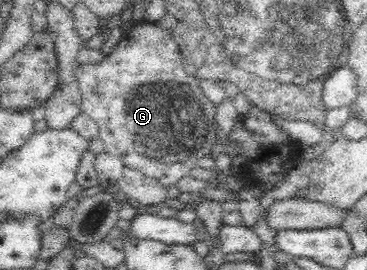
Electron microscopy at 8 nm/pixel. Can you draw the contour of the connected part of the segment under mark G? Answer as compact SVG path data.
M136 22L124 31L121 42L101 62L79 64L74 71L82 96L81 113L97 123L97 137L103 140L104 151L118 156L125 167L138 170L161 186L175 185L181 178L190 176L191 170L198 167L197 161L211 154L219 141L216 104L207 98L199 79L187 74L179 47L169 30L161 28L158 22Z

